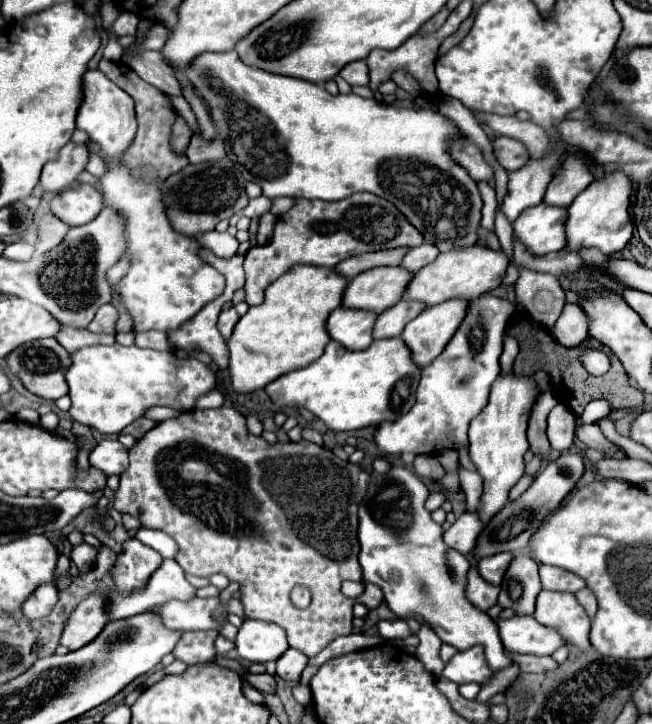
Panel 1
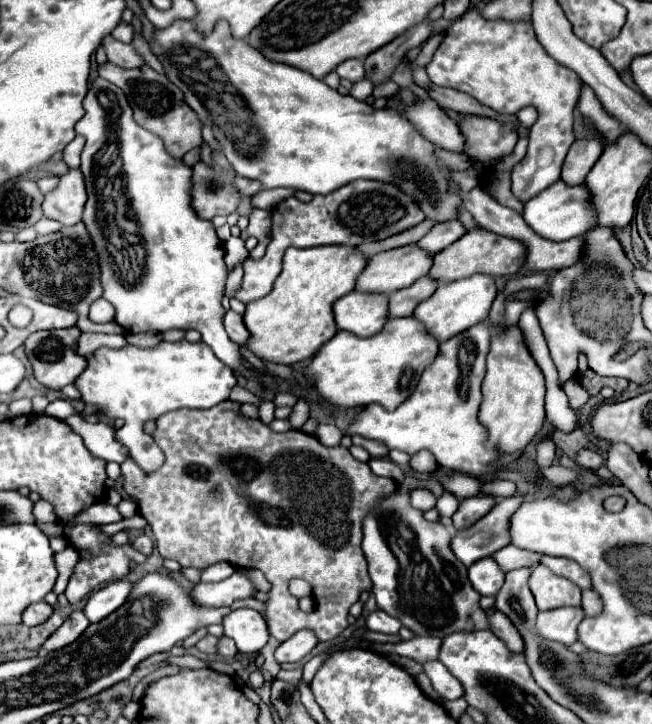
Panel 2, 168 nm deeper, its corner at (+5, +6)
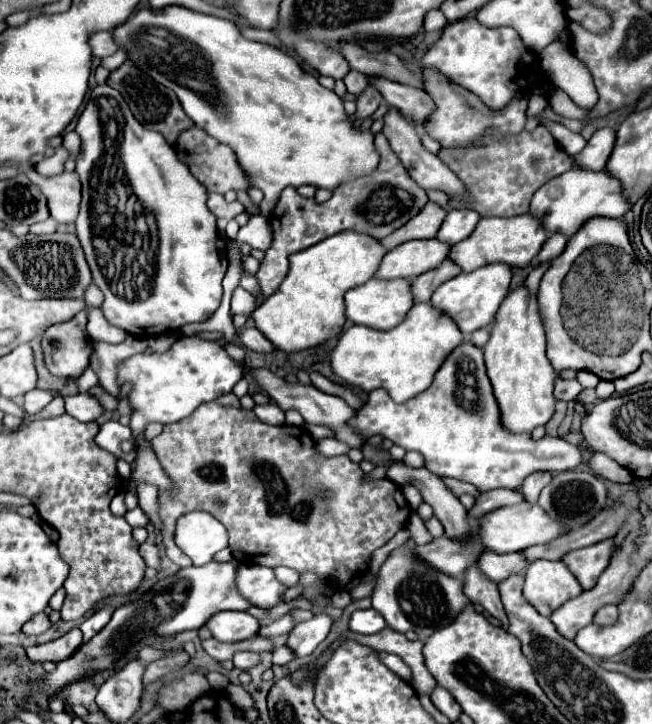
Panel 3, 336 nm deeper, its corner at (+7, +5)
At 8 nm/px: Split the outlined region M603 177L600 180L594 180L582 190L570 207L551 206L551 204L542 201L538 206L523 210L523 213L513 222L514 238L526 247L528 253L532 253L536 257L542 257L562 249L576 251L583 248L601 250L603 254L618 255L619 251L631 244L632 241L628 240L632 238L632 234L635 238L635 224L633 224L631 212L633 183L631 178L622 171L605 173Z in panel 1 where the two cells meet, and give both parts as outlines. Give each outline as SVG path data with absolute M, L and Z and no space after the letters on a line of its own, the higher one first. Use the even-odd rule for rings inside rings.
M614 171L605 173L604 178L594 180L589 184L578 196L573 200L568 207L568 218L566 219L566 234L568 250L580 250L583 248L601 250L603 254L618 255L619 251L632 241L630 238L635 238L635 224L632 219L632 200L633 200L633 183L631 178L625 172Z
M542 201L523 210L513 222L514 238L536 257L558 252L567 246L567 218L568 207L551 206Z

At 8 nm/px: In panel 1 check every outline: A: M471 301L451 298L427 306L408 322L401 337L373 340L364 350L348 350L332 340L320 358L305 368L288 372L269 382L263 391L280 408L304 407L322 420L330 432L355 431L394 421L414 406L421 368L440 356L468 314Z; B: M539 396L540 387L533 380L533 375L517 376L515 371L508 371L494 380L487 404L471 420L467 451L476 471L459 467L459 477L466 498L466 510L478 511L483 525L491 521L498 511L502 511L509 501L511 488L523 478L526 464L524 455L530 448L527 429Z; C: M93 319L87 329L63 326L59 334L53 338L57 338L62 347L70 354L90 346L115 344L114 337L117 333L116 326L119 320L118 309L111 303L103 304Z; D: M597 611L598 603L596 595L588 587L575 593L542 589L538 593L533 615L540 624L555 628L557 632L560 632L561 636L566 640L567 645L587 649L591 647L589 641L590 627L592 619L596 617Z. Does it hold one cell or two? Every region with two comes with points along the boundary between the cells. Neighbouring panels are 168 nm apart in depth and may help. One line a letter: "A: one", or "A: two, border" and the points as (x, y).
A: two, border (401, 336), (411, 353), (420, 369)
B: two, border (477, 470), (477, 473), (482, 478), (482, 492), (477, 510)
C: two, border (86, 329), (94, 332), (112, 333), (114, 335)
D: two, border (575, 593), (575, 598), (591, 619)

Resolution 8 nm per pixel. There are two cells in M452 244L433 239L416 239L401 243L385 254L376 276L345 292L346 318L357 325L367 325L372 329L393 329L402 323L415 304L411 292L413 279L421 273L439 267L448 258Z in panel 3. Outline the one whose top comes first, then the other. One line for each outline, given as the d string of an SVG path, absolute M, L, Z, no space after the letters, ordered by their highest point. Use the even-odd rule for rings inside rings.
M416 239L401 243L385 254L376 273L379 279L417 278L439 267L448 258L452 244L433 239Z
M373 278L353 287L345 292L344 303L346 306L346 318L351 319L357 325L367 325L372 329L388 330L393 329L402 323L415 304L411 292L412 278L379 279Z

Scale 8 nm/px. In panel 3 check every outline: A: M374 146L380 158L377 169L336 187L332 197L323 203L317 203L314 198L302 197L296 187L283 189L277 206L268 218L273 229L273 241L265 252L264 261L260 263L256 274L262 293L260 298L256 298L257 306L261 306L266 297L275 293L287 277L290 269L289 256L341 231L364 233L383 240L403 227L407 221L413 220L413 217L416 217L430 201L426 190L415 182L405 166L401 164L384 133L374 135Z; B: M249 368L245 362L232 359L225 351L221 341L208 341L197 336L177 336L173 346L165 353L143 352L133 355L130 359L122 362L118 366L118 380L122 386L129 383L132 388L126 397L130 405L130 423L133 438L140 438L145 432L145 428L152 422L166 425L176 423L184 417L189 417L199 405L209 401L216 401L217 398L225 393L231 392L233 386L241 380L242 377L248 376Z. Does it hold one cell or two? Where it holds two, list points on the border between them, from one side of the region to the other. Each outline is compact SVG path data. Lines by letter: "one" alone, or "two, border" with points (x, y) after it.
A: one
B: one

